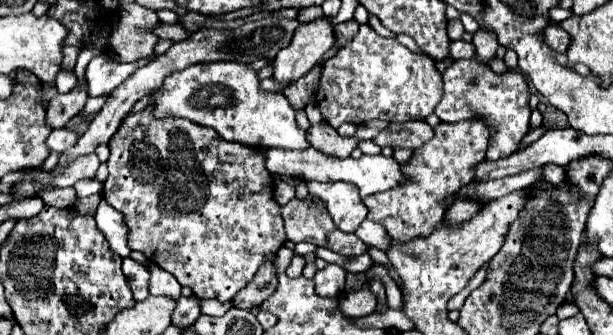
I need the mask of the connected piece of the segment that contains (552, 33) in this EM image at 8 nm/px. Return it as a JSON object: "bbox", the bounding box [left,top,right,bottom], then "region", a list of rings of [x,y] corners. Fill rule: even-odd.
{"bbox":[545,24,569,52],"region":[[[551,24],[545,28],[545,40],[547,40],[547,46],[553,50],[553,52],[565,52],[567,46],[569,46],[569,36],[565,30],[561,30],[557,24]]]}

